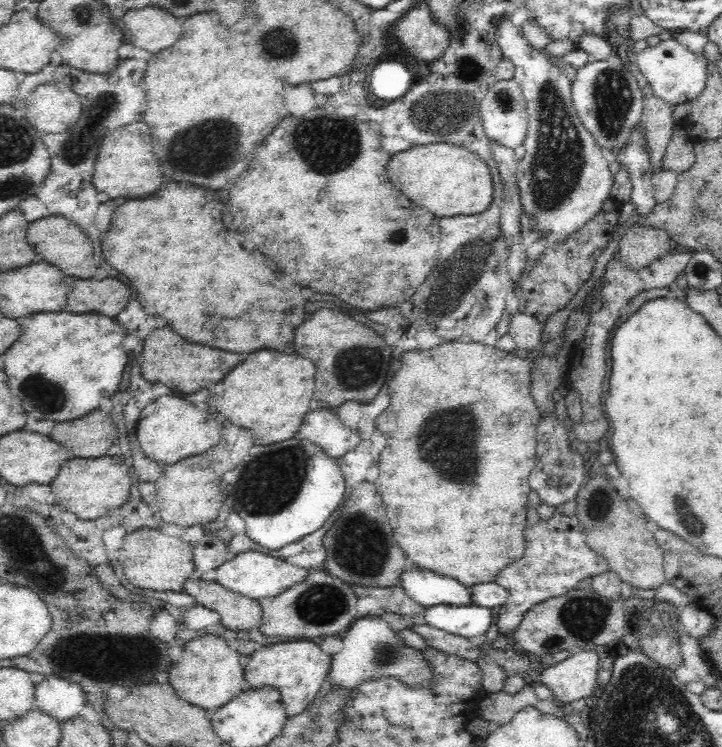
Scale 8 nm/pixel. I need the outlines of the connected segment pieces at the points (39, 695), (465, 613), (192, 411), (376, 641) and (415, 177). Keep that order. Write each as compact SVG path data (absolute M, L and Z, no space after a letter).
M58 676L37 679L35 695L37 710L57 722L82 716L80 711L87 704L84 689L78 683Z
M472 603L466 606L436 604L426 607L420 620L432 628L469 639L485 634L492 622L492 612Z
M162 396L148 404L140 416L136 434L144 454L160 465L176 464L179 460L194 455L206 455L204 450L212 448L220 440L220 426L210 414L198 410L188 400L176 396Z
M380 614L362 615L340 635L344 647L332 656L331 667L319 694L328 692L330 686L355 689L359 684L374 679L390 677L406 687L431 687L435 683L433 666L423 657L423 651L412 648L403 641Z
M448 143L414 146L406 152L394 153L386 172L406 198L430 210L436 216L472 216L484 212L494 195L495 187L488 166L473 152Z

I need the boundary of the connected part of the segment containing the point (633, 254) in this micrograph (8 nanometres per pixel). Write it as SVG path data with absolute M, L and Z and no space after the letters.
M637 221L620 236L616 254L630 268L640 270L675 249L666 231L644 226Z

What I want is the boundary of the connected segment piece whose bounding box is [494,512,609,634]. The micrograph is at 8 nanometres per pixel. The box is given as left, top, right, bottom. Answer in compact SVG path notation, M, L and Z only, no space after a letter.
M556 512L552 519L540 519L525 528L525 553L520 560L506 565L496 576L495 582L506 588L508 596L499 610L499 634L512 632L522 622L525 612L535 604L550 598L564 596L588 577L598 576L609 570L608 561L586 545L580 523L575 515L568 517Z

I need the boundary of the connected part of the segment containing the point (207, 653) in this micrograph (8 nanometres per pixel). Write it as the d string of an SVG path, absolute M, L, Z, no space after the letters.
M206 634L196 639L189 638L180 651L181 659L170 667L168 675L171 685L183 701L207 712L216 711L246 690L244 671L240 665L241 655L230 648L224 638Z

